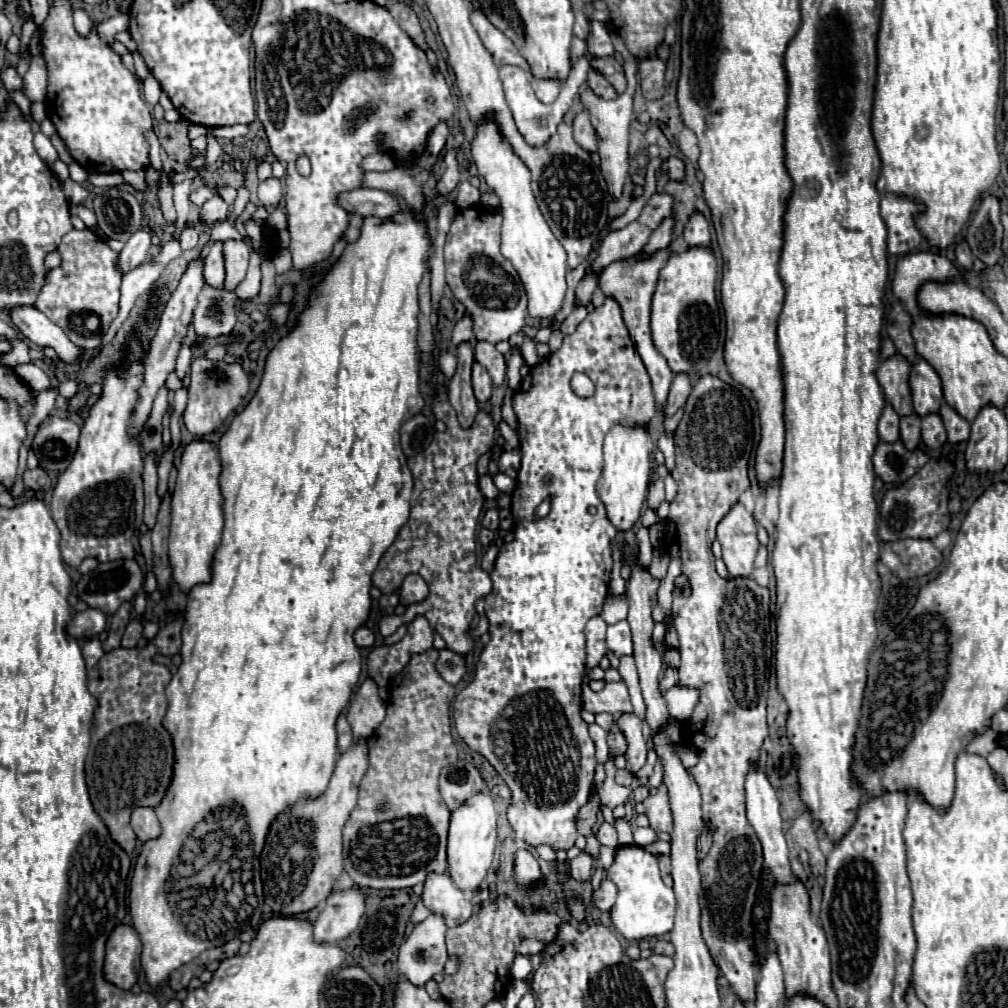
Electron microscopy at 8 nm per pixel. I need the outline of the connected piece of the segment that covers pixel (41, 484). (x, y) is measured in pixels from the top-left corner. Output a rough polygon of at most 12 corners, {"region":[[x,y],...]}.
{"region":[[39,467],[25,471],[25,487],[49,491],[51,477]]}

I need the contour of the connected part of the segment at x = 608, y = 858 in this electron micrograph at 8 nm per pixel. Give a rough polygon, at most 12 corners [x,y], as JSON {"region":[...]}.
{"region":[[601,846],[598,867],[607,870],[614,861],[615,848]]}

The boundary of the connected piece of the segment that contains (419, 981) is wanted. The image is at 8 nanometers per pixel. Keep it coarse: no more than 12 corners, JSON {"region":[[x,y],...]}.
{"region":[[443,917],[415,925],[397,955],[403,979],[423,987],[447,961]]}

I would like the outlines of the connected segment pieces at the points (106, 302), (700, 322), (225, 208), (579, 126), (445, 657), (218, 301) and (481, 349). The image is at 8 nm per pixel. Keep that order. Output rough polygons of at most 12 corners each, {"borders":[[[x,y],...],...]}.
{"borders":[[[71,229],[35,307],[83,351],[119,311],[115,253]],[[711,247],[671,253],[651,333],[671,371],[691,373],[719,339]],[[215,195],[201,207],[209,229],[229,217],[229,205]],[[585,109],[573,119],[573,137],[587,153],[597,151],[595,129]],[[439,651],[437,671],[457,685],[465,675],[465,657]],[[203,285],[193,315],[199,339],[235,327],[237,295]],[[479,341],[475,359],[495,387],[505,383],[505,359],[493,343]]]}

